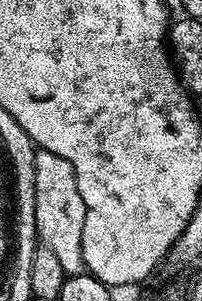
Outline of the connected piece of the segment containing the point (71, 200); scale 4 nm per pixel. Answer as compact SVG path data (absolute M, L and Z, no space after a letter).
M37 150L36 171L36 227L39 242L59 258L66 275L85 272L83 261L83 231L86 206L76 184L75 167L70 161L47 150Z

